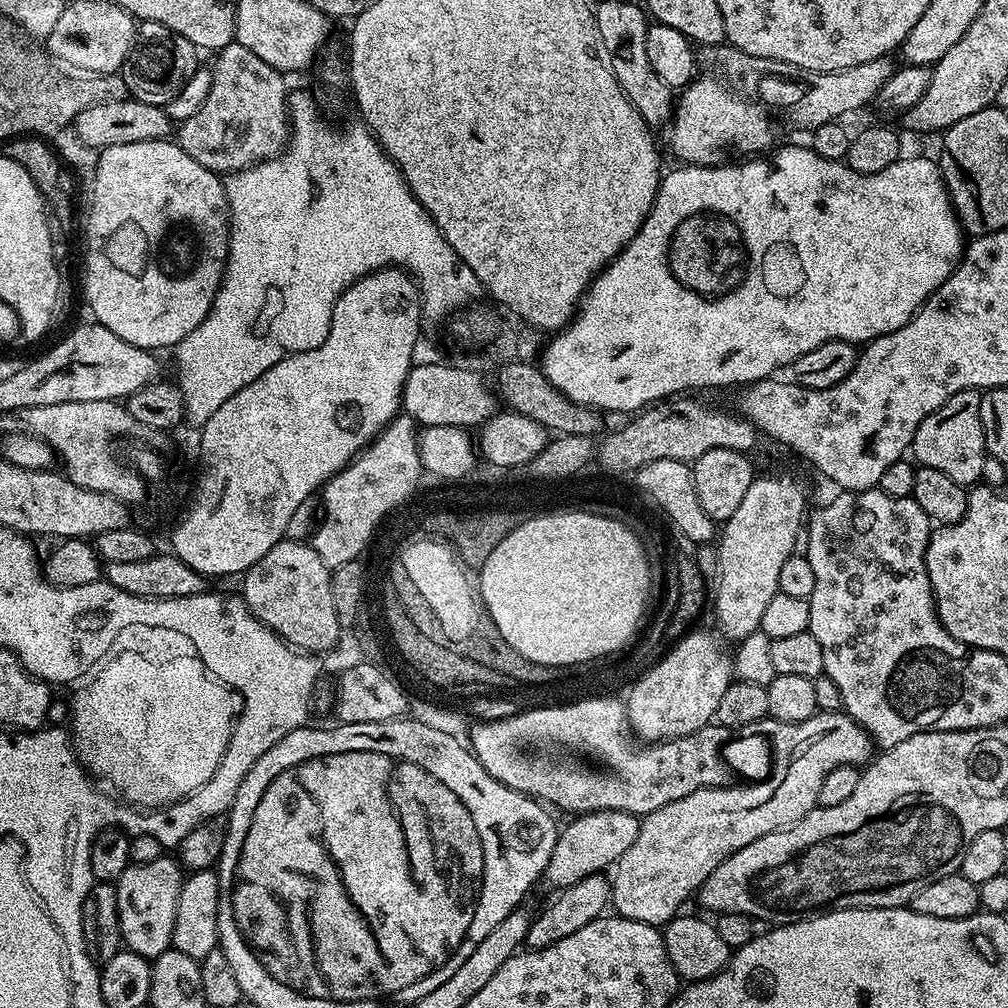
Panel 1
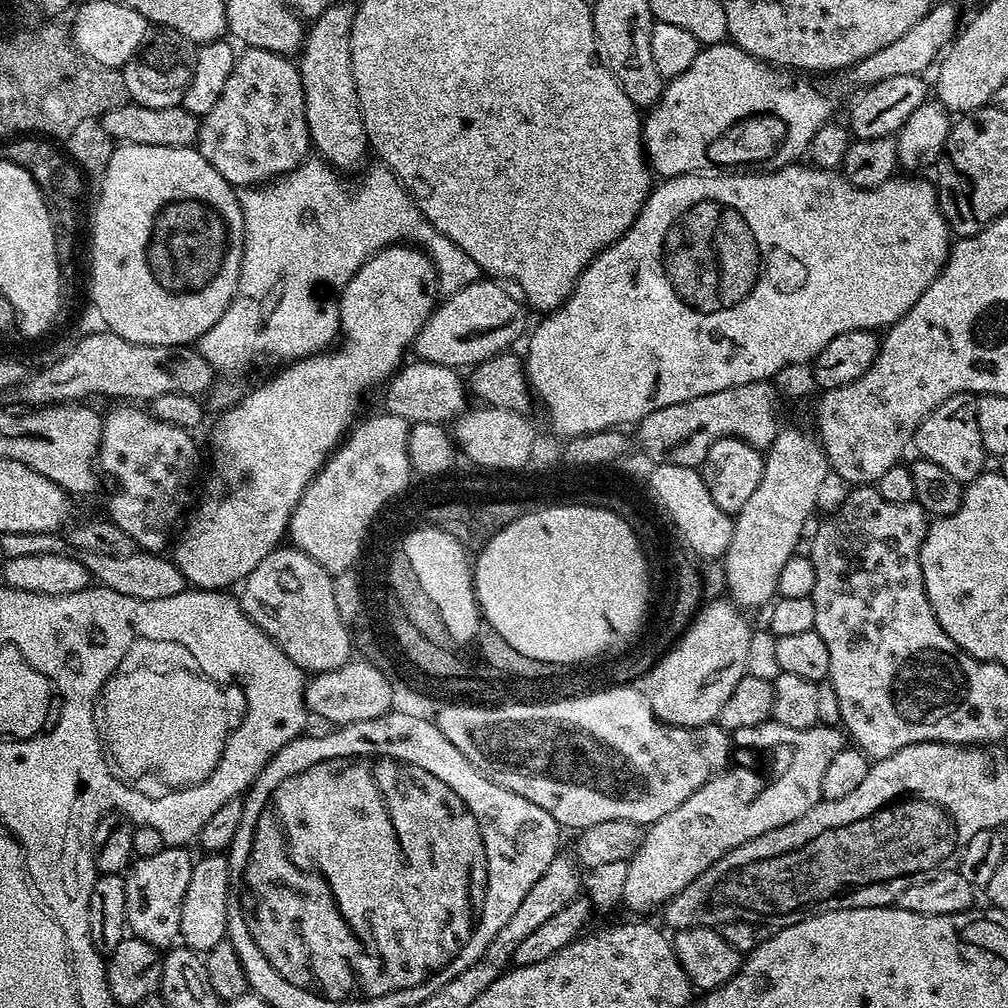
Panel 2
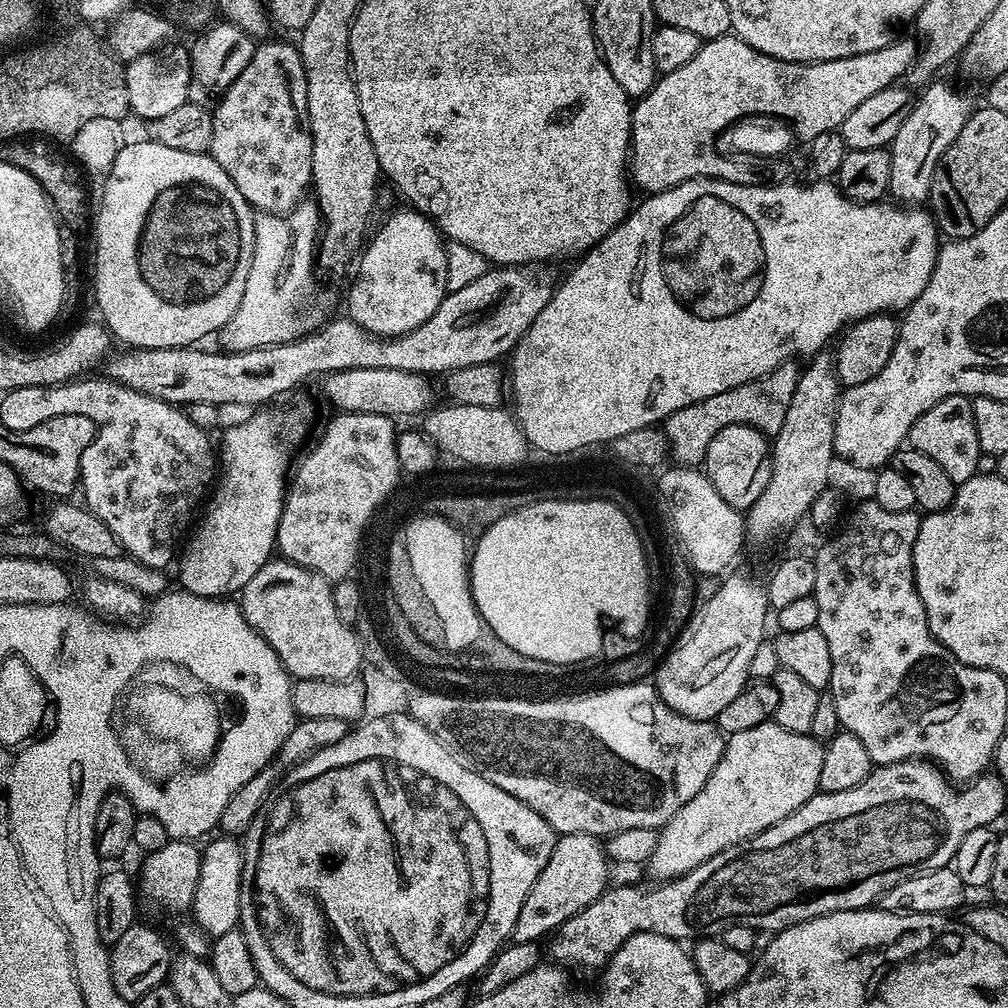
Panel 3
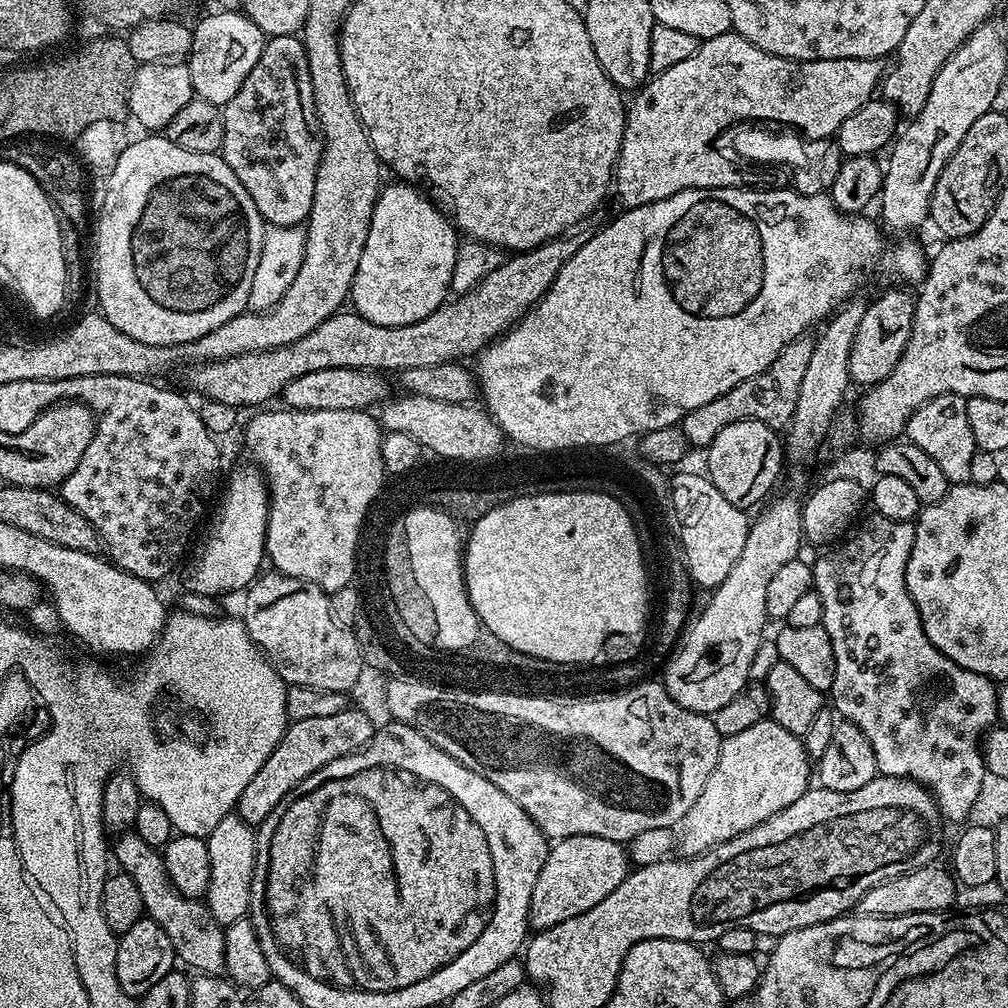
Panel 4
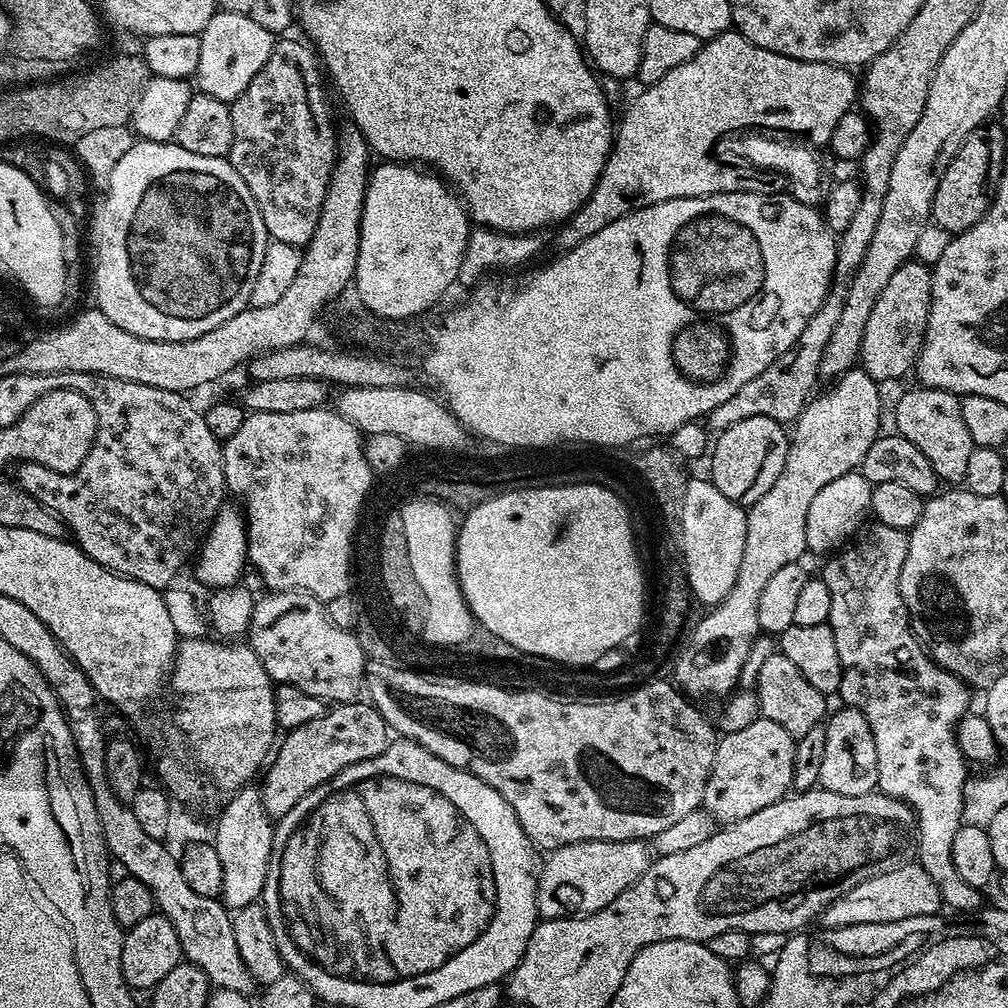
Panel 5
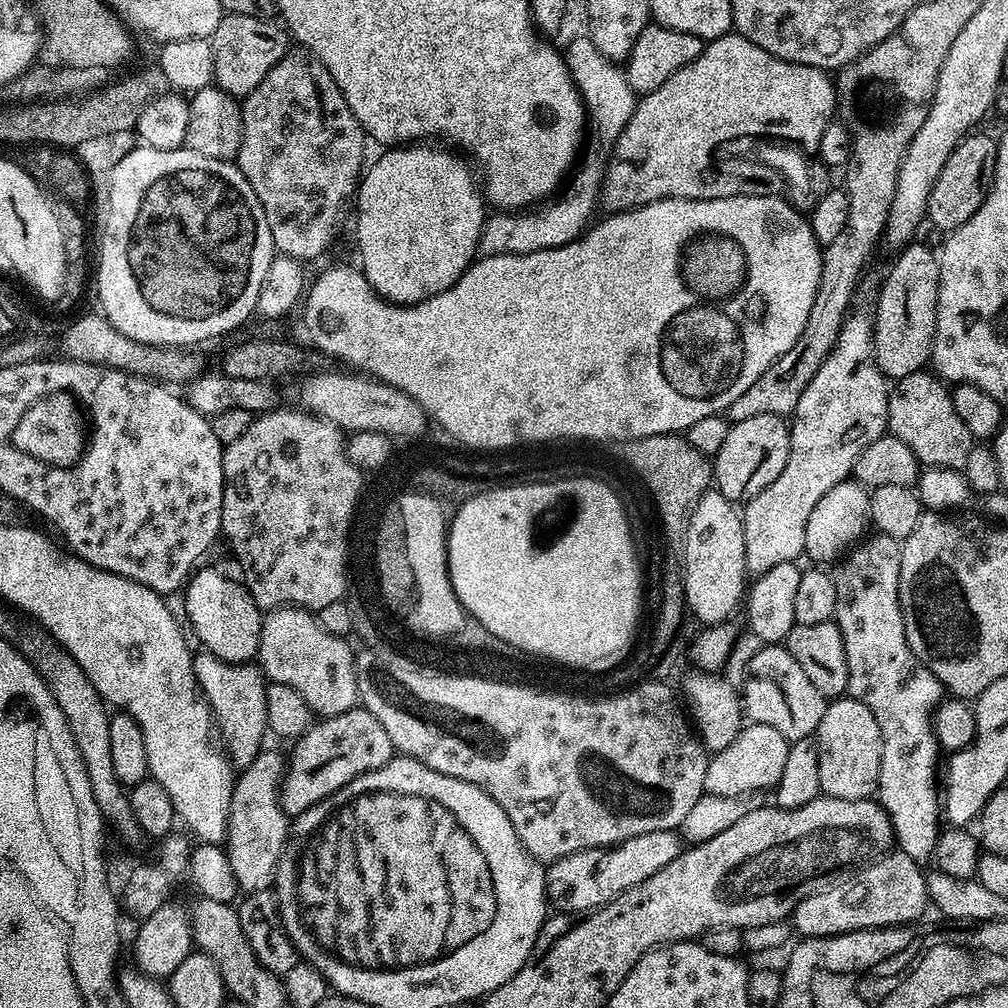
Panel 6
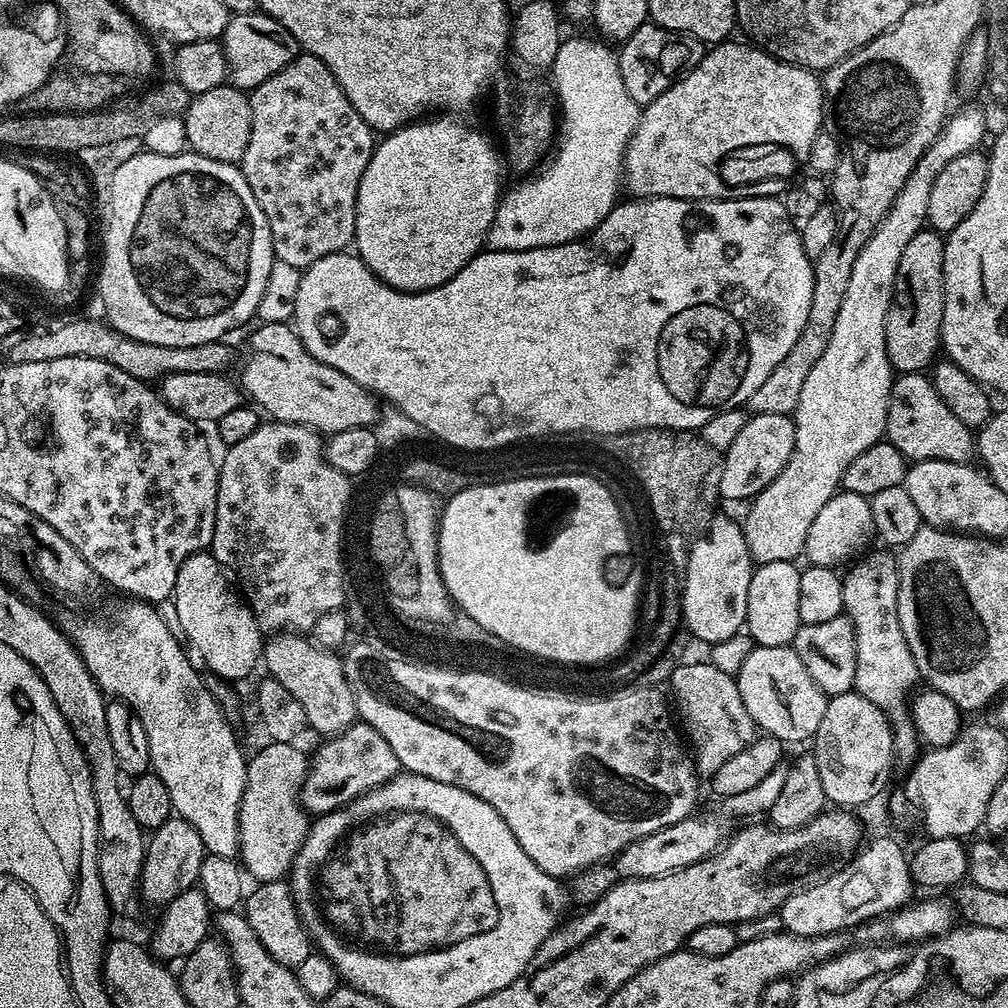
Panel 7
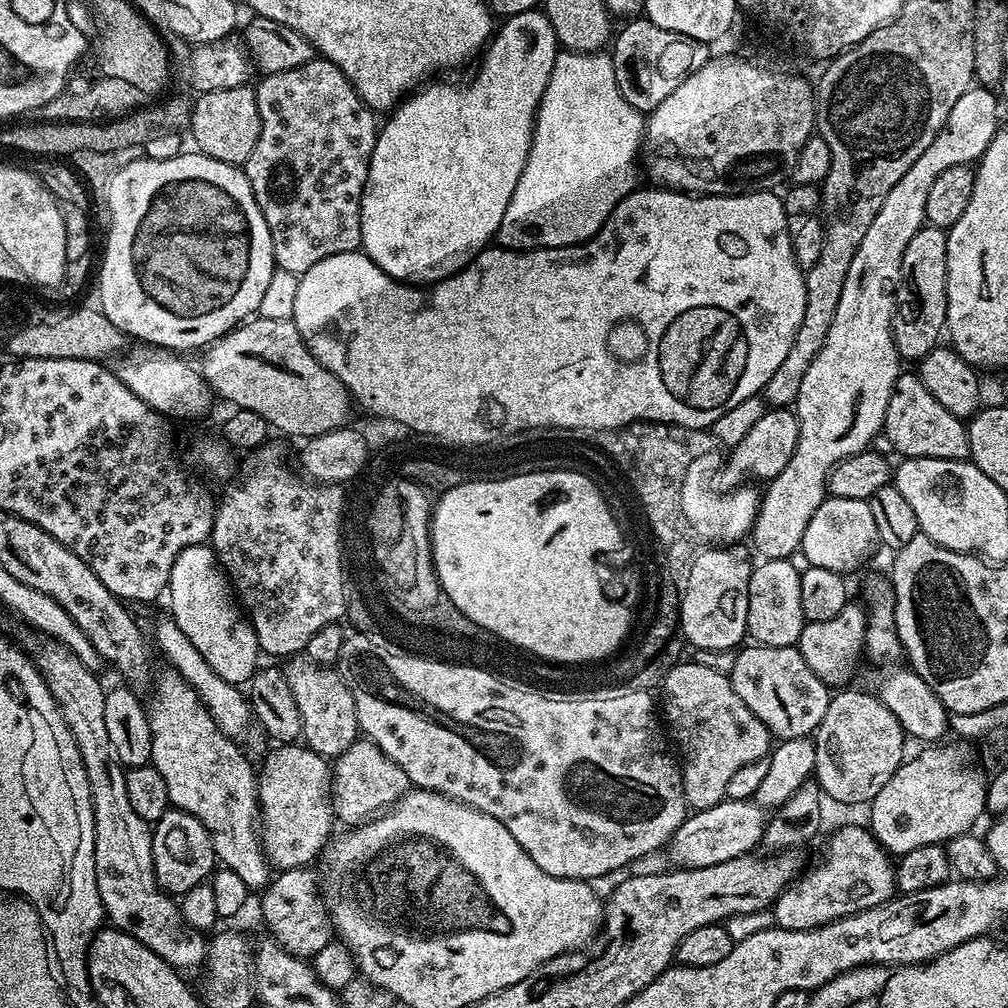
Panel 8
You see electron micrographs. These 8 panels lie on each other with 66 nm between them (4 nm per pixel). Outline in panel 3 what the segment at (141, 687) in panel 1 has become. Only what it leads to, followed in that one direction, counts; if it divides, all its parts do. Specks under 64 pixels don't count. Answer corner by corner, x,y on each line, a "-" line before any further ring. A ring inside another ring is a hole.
148,688
140,696
140,712
148,716
148,728
156,736
161,736
161,741
178,742
182,750
192,752
192,756
204,756
209,752
211,756
216,753
220,745
222,735
222,723
220,724
220,708
216,705
217,697
211,691
200,692
175,692
172,688

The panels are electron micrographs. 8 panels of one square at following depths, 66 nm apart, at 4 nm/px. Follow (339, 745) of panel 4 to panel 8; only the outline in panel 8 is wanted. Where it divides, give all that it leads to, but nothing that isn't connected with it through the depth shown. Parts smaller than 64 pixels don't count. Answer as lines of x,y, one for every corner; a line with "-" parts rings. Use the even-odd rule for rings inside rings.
357,738
342,755
335,757
332,769
332,807
344,826
359,826
392,807
410,791
402,766
398,766
373,740

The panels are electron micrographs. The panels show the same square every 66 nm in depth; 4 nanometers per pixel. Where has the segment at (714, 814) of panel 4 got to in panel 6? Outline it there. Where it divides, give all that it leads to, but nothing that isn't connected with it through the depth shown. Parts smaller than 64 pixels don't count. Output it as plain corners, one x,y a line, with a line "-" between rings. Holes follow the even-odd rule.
745,723
740,732
725,749
717,751
706,766
705,793
709,796
734,798
763,793
763,788
775,789
786,767
789,740
774,726

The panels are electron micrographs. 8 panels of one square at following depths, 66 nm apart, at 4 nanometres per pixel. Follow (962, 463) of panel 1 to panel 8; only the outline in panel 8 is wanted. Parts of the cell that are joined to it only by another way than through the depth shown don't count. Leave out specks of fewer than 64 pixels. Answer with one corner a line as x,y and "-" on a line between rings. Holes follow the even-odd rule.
901,371
894,382
894,390
890,394
890,402
884,415
883,435
901,453
901,457
934,458
948,460
968,460
970,442
965,421
954,418
950,410
937,402
934,394
926,390
915,371

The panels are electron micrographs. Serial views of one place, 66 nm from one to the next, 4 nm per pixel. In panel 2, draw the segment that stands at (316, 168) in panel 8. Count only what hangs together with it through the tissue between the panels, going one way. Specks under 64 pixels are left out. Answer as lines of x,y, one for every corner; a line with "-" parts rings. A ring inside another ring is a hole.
245,47
243,51
237,55
214,110
202,117
194,145
228,184
240,190
294,171
310,152
299,67
270,50

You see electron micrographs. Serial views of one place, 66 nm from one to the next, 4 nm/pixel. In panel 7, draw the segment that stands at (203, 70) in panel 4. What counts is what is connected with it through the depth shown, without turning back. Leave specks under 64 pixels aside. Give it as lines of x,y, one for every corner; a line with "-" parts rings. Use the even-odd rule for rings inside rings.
259,10
235,13
229,19
222,43
231,83
245,90
251,90
262,82
266,82
270,74
278,74
278,70
291,64
292,59
298,55
298,45
294,34
290,34
290,30
282,26
282,22

